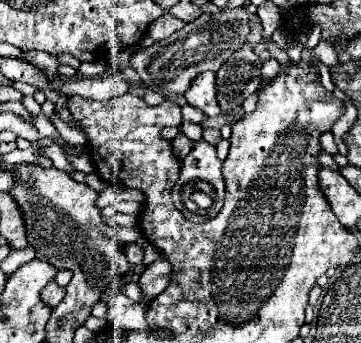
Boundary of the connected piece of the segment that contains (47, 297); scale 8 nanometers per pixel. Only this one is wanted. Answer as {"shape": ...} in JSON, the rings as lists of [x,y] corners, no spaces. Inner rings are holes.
{"shape":[[[51,280],[51,282],[47,284],[47,294],[41,294],[41,300],[43,300],[47,306],[55,308],[55,306],[63,300],[63,296],[65,296],[65,290],[63,290],[61,286],[57,286],[55,280]]]}

